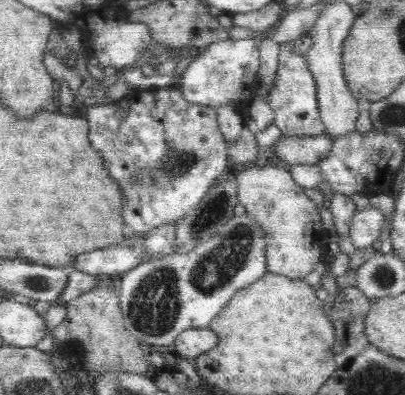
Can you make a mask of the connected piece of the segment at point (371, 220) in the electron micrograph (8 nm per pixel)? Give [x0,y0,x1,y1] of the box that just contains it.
[349,206,385,248]

